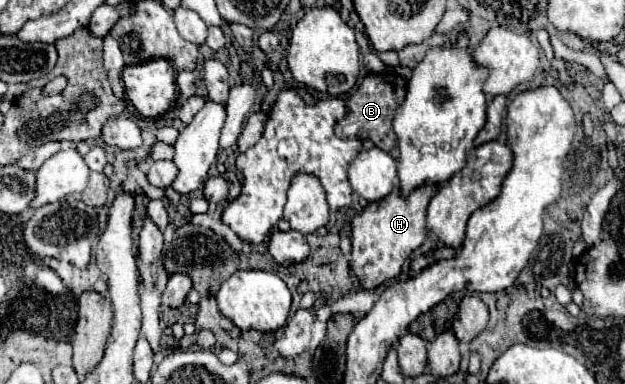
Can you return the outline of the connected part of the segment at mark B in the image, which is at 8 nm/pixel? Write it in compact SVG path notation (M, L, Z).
M398 72L368 74L358 86L358 90L350 98L344 100L348 114L342 120L338 120L338 124L334 126L334 134L338 138L360 138L360 140L368 138L378 148L390 152L396 146L396 132L392 130L392 116L398 104L402 104L406 96L406 88L408 88L408 82Z

